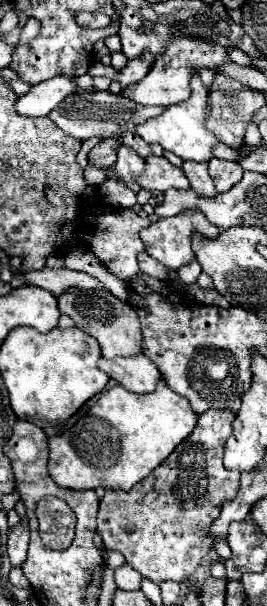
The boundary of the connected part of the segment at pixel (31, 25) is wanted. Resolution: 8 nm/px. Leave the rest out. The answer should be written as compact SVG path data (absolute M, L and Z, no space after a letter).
M30 18L25 23L24 27L22 27L20 33L19 44L29 43L32 39L34 39L40 30L40 22L35 18Z

